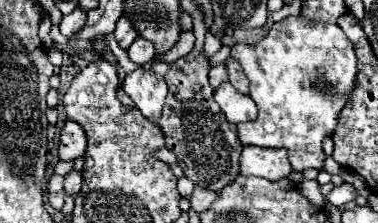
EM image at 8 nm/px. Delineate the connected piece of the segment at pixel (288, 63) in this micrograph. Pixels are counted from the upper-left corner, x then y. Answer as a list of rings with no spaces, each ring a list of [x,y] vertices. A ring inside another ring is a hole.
[[[288,16],[276,22],[266,34],[266,38],[262,38],[262,42],[254,46],[234,44],[230,48],[230,56],[234,56],[244,68],[250,80],[250,96],[260,112],[256,120],[238,124],[240,142],[244,146],[254,144],[264,148],[286,148],[290,164],[296,172],[302,172],[306,168],[320,170],[326,158],[322,150],[322,140],[326,136],[332,136],[334,126],[338,124],[338,114],[344,108],[358,74],[354,48],[346,34],[340,30],[340,26],[326,26],[320,22],[308,22],[308,18],[302,16]]]

